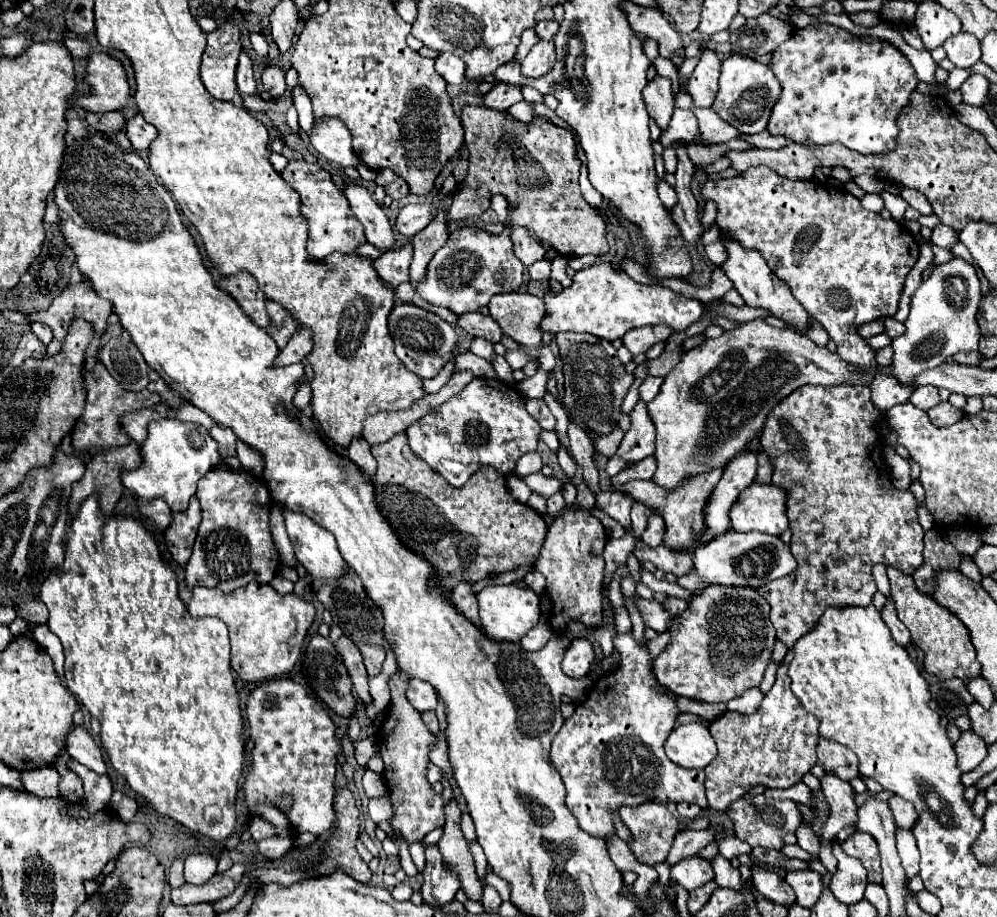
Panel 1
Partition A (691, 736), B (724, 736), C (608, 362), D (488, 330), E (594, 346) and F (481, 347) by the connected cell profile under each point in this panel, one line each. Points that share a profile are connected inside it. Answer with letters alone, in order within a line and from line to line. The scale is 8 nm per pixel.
A
B
C E
D
F

